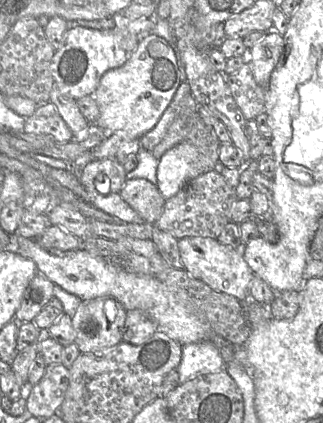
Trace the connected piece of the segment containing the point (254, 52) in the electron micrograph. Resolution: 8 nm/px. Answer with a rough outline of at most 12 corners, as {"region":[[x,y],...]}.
{"region":[[271,29],[248,52],[253,76],[266,89],[284,52]]}

